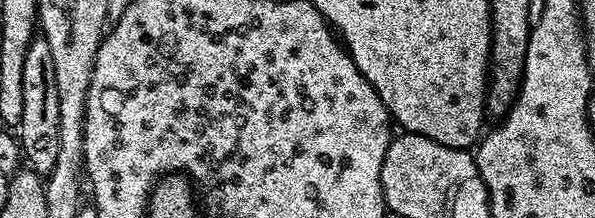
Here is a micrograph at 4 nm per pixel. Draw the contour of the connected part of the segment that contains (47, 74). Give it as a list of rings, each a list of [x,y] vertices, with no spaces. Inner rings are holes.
[[[42,38],[30,42],[26,63],[22,65],[22,118],[18,125],[18,139],[27,167],[41,174],[54,170],[54,162],[58,162],[58,89],[54,83],[50,42]]]

